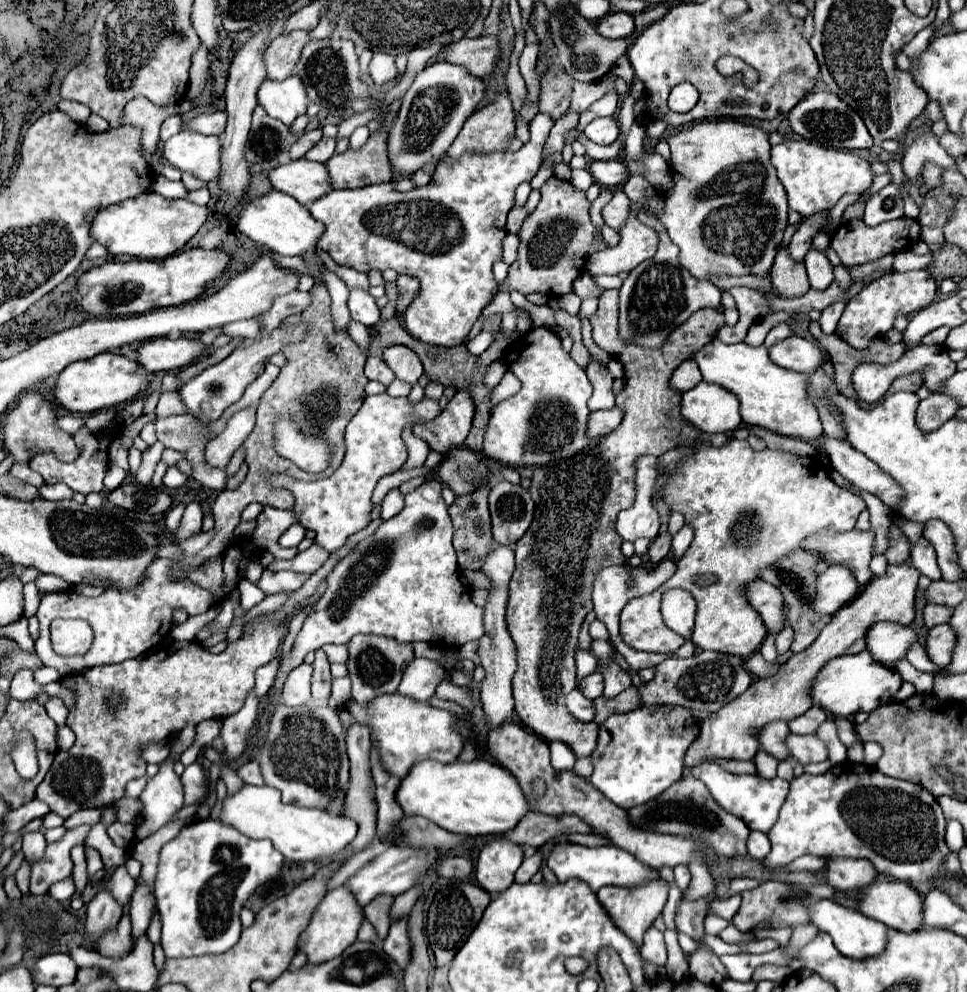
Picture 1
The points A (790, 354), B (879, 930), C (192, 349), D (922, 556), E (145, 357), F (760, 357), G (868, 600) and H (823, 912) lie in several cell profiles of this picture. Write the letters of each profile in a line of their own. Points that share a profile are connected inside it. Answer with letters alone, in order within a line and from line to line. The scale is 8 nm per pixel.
A
B H
C E
D
F
G

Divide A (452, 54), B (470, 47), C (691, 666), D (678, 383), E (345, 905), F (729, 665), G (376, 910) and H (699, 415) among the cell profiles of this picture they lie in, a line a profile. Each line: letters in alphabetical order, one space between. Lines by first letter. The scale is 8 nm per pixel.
A B
C F
D
E
G
H

